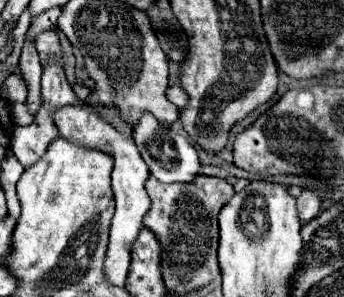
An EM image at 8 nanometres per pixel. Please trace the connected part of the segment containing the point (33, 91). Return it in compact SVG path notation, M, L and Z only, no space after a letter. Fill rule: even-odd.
M28 37L24 41L24 49L22 49L22 57L20 57L20 73L28 81L28 99L26 99L28 113L36 115L36 109L40 109L42 65L40 65L40 57L38 57L38 51L34 47L34 41L30 41Z

